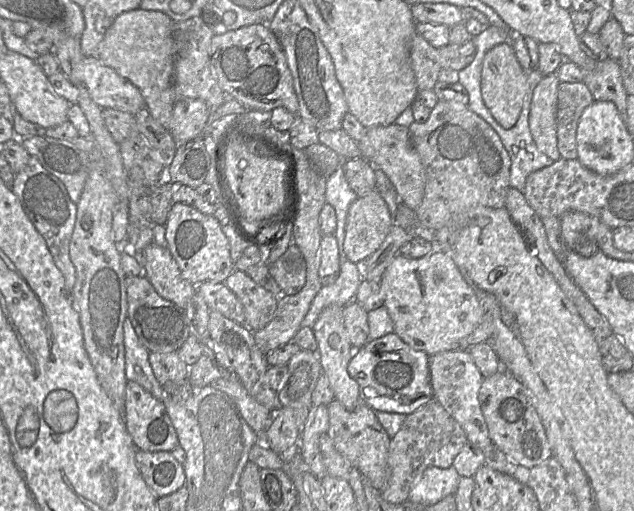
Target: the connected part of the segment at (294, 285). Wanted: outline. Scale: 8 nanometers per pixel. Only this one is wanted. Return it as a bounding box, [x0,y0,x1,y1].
[269,243,306,295]

